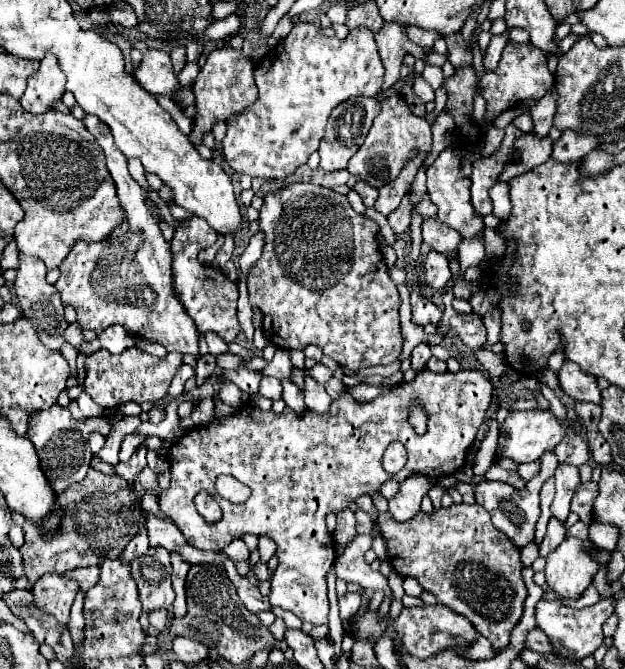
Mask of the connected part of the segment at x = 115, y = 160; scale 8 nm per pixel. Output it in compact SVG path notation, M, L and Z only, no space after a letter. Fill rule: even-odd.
M93 114L83 118L85 128L95 136L105 152L107 168L117 186L117 198L125 210L125 220L101 242L77 242L65 262L59 266L61 278L55 288L61 294L63 306L73 306L81 330L101 332L107 326L121 324L127 332L145 340L157 340L167 352L191 354L199 358L199 332L193 320L181 310L181 302L173 296L171 286L171 250L163 238L155 216L145 204L145 190L131 178L127 158L113 144L109 128Z

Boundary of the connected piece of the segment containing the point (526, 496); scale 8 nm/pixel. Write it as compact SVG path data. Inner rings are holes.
M554 450L545 452L539 461L541 462L539 476L527 482L527 486L523 490L517 490L505 482L485 482L485 480L475 486L477 504L481 504L491 514L493 526L497 530L501 530L517 548L523 548L535 540L535 524L541 514L540 491L545 481L554 475L558 466Z

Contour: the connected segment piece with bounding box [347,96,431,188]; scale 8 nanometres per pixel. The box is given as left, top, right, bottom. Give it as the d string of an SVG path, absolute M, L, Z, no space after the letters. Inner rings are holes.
M393 96L381 104L381 110L379 110L377 118L373 120L373 128L369 130L369 134L365 138L365 144L349 160L347 170L357 180L363 180L375 188L381 188L385 182L399 176L411 150L419 150L419 152L431 150L431 126L425 118L419 118L411 112L411 108L407 106L403 96Z

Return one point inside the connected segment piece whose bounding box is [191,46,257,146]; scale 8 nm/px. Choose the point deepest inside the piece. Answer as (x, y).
(224, 87)

